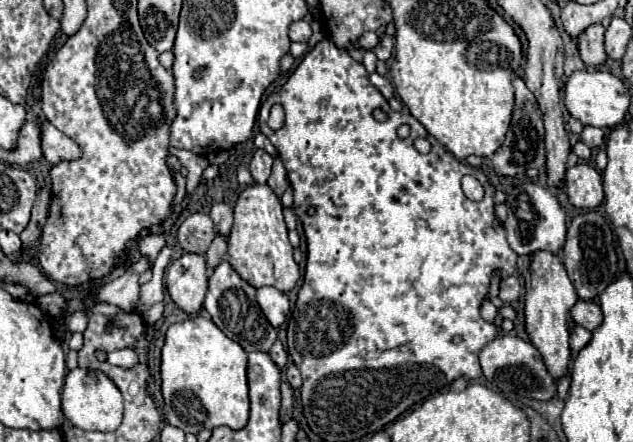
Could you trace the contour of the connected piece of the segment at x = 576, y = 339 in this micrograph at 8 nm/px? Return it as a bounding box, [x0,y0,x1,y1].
[569,325,591,355]

